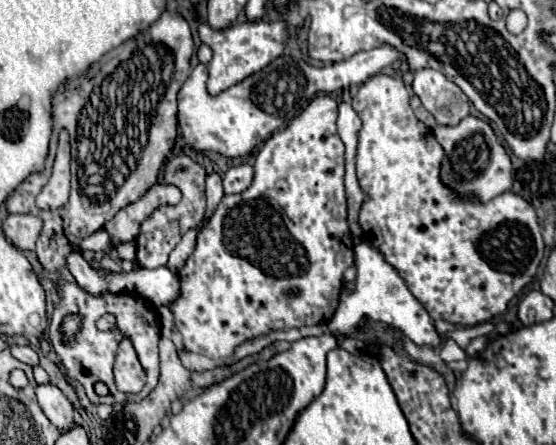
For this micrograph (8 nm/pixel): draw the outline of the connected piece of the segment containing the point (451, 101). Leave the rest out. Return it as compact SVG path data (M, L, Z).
M436 69L414 71L412 89L420 97L422 105L434 115L440 125L456 125L470 113L468 97L462 89L446 79Z

